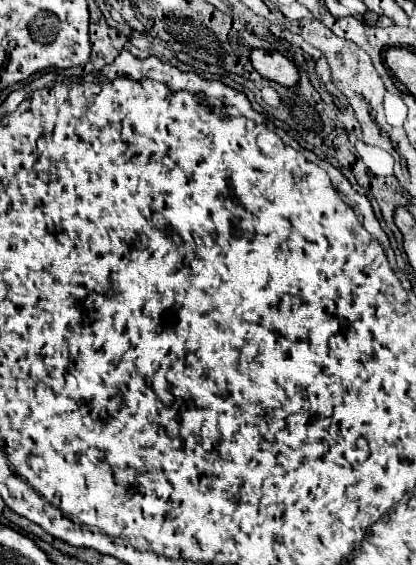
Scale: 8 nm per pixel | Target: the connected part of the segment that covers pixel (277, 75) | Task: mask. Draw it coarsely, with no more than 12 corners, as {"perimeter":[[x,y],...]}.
{"perimeter":[[253,49],[251,63],[269,81],[295,89],[297,65],[277,51]]}

